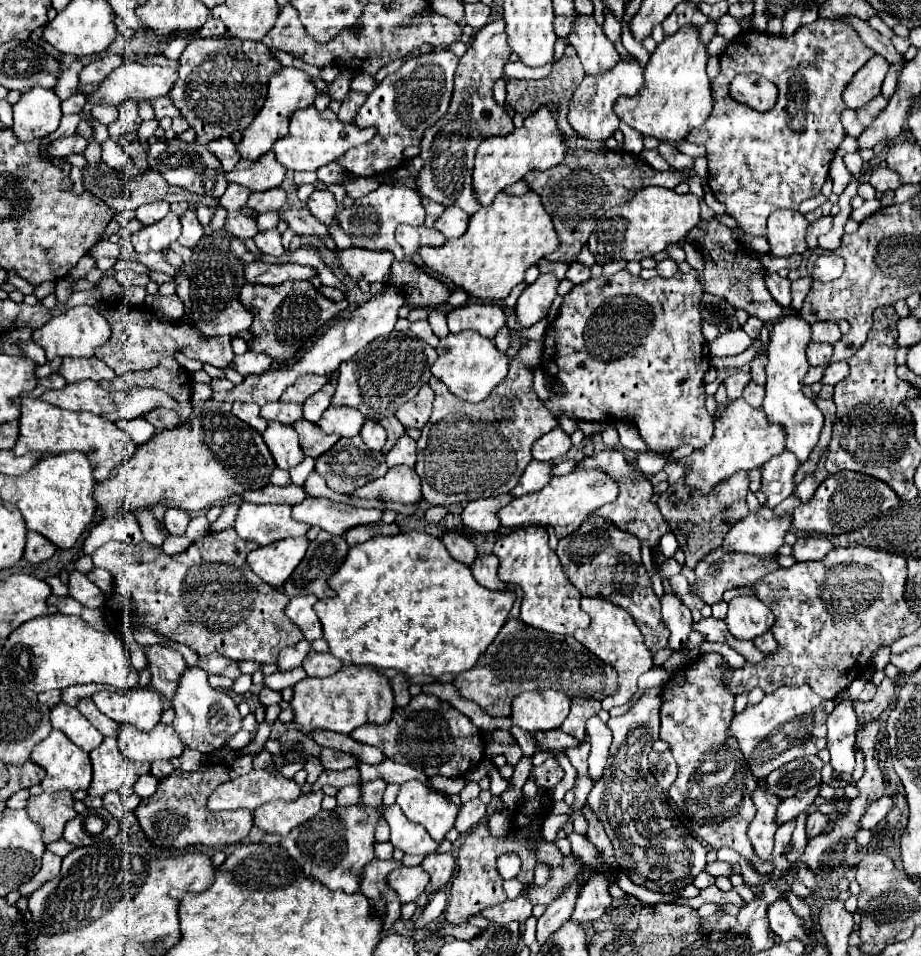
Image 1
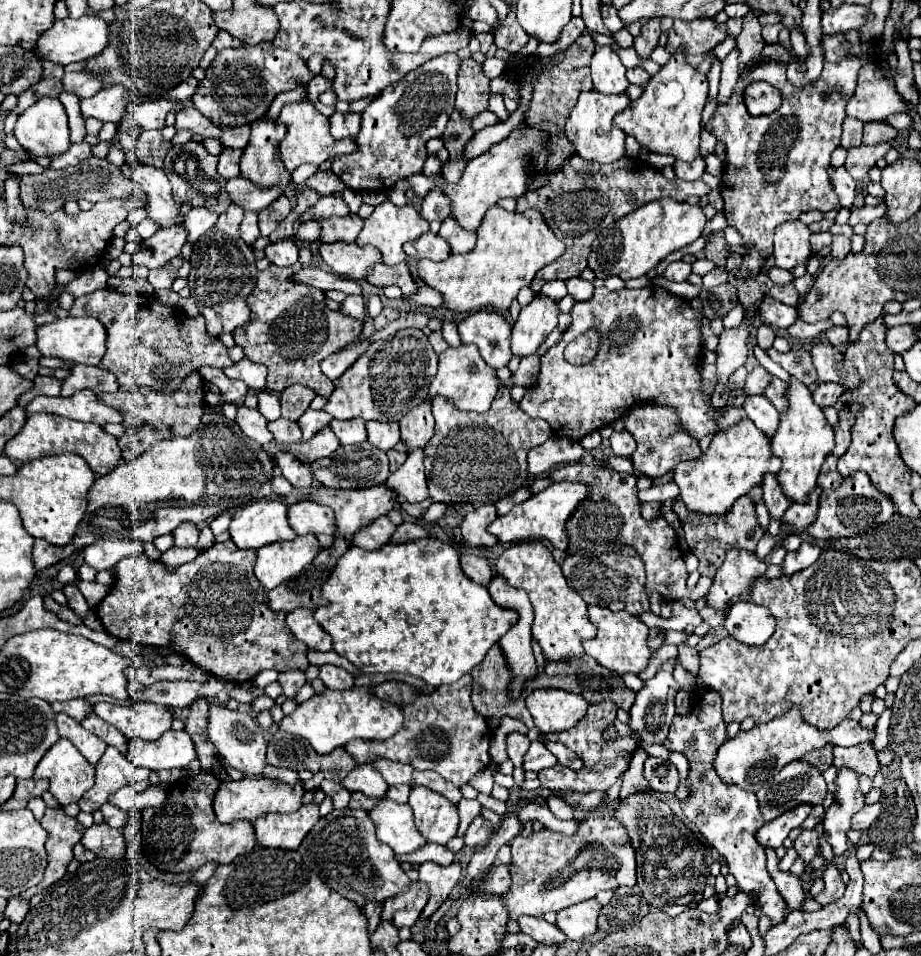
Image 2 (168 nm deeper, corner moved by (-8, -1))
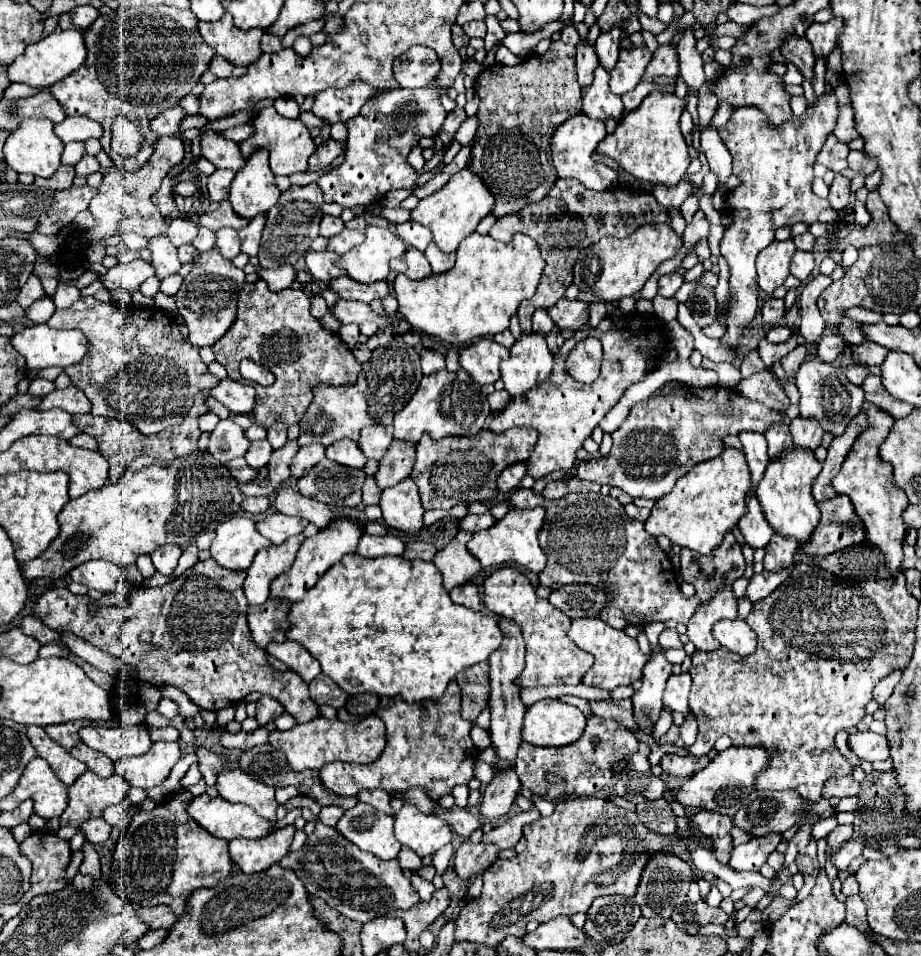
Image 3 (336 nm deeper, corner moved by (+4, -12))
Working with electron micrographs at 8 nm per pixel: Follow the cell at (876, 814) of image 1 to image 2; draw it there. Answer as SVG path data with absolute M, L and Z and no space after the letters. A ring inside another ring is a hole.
M879 802L867 804L867 806L863 806L863 808L855 814L855 818L851 820L851 828L865 832L865 830L869 830L869 826L877 820L879 814L881 814L881 804L879 804Z

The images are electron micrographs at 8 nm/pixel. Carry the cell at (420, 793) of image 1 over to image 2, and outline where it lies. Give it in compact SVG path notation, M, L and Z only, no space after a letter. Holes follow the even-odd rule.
M413 786L409 806L415 814L419 832L435 844L447 844L459 828L459 812L453 802L447 802L441 794L427 790L425 786Z

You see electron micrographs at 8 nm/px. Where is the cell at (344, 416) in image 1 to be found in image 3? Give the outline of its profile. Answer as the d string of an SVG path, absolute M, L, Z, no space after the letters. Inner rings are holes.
M341 439L335 445L329 445L327 447L327 459L335 461L339 465L353 467L353 469L365 467L365 463L367 463L367 457L359 449L359 445L353 443L353 441L349 441L349 439Z

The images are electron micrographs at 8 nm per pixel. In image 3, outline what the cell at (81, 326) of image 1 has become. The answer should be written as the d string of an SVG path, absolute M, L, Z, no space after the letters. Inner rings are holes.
M31 325L25 327L21 333L11 335L11 345L17 353L21 353L27 361L29 369L45 369L45 367L67 367L73 363L79 363L87 353L87 339L81 331L65 331L65 329L53 329L49 325Z

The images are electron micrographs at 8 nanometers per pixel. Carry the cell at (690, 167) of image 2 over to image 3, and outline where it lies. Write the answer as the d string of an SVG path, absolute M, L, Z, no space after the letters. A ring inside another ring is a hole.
M681 181L675 187L663 187L663 185L655 185L651 189L653 197L659 201L659 205L663 205L663 209L679 209L681 203L693 193L693 187L685 181Z

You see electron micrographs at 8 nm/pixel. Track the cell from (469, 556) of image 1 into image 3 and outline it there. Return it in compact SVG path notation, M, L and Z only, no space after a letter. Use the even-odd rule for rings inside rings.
M465 583L461 587L455 587L451 593L451 601L457 605L463 605L473 611L481 611L481 597L479 597L479 587L473 583Z

